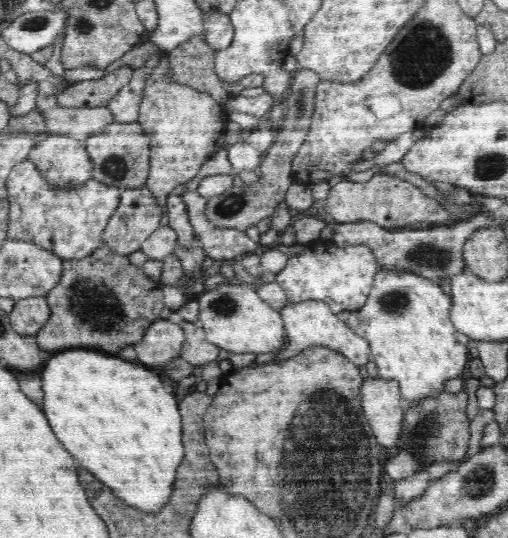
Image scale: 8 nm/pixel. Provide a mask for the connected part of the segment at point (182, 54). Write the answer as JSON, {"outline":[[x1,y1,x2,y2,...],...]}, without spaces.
{"outline":[[197,36,168,51,167,55,173,80,208,93,219,104,225,105,231,95,223,88,215,71,216,52,207,40]]}

